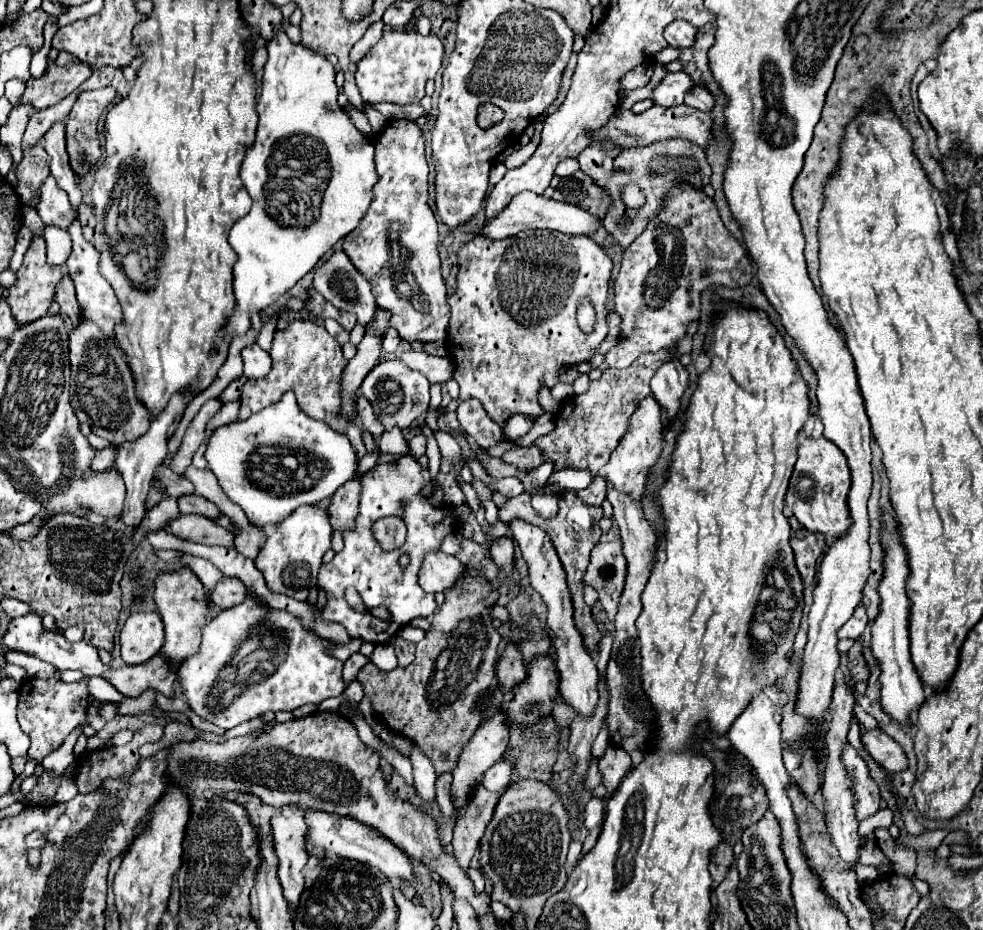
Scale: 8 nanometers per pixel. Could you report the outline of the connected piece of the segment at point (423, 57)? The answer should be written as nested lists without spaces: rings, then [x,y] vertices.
[[[384,32],[382,40],[358,62],[356,84],[364,102],[394,102],[410,104],[424,98],[424,84],[440,70],[444,56],[442,40],[434,34],[422,36],[414,32]]]

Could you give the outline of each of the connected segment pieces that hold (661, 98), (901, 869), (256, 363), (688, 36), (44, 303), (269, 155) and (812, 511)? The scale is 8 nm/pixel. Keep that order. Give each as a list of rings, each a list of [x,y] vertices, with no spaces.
[[[670,72],[664,82],[654,90],[654,102],[660,106],[676,106],[684,102],[688,88],[694,88],[694,80],[686,72]]]
[[[876,828],[874,834],[880,850],[892,860],[892,874],[912,878],[916,870],[916,850],[900,846],[898,840],[892,838],[886,828]]]
[[[258,344],[246,346],[242,350],[242,360],[244,360],[244,376],[246,378],[262,378],[270,372],[270,366],[272,366],[270,354],[264,352]]]
[[[674,20],[672,24],[666,26],[664,30],[664,38],[672,48],[690,48],[696,42],[696,34],[698,28],[694,28],[692,24],[684,22],[684,20]]]
[[[34,236],[34,242],[24,256],[24,264],[16,272],[16,284],[12,284],[12,288],[6,290],[8,292],[6,300],[8,300],[8,306],[12,308],[12,316],[16,316],[16,324],[28,324],[28,322],[38,320],[38,316],[44,316],[48,312],[48,306],[54,298],[54,286],[60,282],[60,278],[62,278],[62,270],[52,268],[46,262],[44,238]]]
[[[278,32],[278,34],[270,40],[270,44],[266,46],[266,50],[268,50],[268,60],[266,60],[266,64],[264,64],[262,92],[260,92],[260,96],[258,96],[258,106],[256,106],[258,118],[260,118],[260,120],[258,120],[258,130],[256,130],[256,140],[254,140],[254,146],[248,150],[246,160],[244,160],[242,170],[240,170],[240,176],[242,176],[242,180],[244,180],[244,186],[246,186],[246,190],[248,190],[248,194],[250,194],[250,198],[252,198],[254,204],[252,204],[252,210],[232,226],[230,238],[228,238],[232,250],[234,250],[236,256],[238,256],[238,260],[236,260],[236,264],[234,264],[234,294],[236,294],[236,302],[238,302],[238,304],[236,304],[234,316],[228,320],[228,326],[226,326],[226,330],[232,332],[234,336],[240,336],[240,334],[244,334],[244,332],[250,328],[250,312],[252,312],[252,310],[264,310],[266,306],[274,304],[286,290],[290,290],[302,276],[306,276],[306,274],[318,264],[318,260],[320,260],[338,240],[342,240],[346,234],[350,234],[350,232],[360,224],[360,220],[364,218],[366,210],[368,210],[370,204],[372,204],[372,188],[374,188],[374,184],[376,184],[376,180],[378,180],[378,174],[376,174],[376,168],[374,168],[374,146],[372,146],[372,142],[370,142],[368,138],[364,138],[364,136],[356,130],[356,126],[352,124],[352,120],[344,114],[344,110],[342,110],[342,108],[338,106],[338,102],[336,102],[338,88],[336,88],[336,84],[334,84],[334,74],[336,74],[336,72],[334,72],[334,66],[332,66],[324,56],[320,56],[318,52],[306,48],[302,42],[300,42],[300,44],[290,42],[290,38],[288,38],[284,32]]]
[[[808,438],[798,448],[798,460],[786,492],[786,504],[808,532],[822,534],[826,540],[838,540],[844,530],[852,526],[852,516],[848,512],[850,484],[850,468],[840,448],[826,438]]]

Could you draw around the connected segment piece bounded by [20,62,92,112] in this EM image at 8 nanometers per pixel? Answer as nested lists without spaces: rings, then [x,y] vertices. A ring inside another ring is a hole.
[[[76,62],[70,66],[50,64],[40,78],[28,80],[26,90],[20,98],[20,106],[28,104],[34,112],[44,110],[74,92],[90,74],[92,68],[84,62]]]

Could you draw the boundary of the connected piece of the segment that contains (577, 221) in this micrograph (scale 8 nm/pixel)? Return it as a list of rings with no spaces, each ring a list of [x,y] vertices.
[[[522,192],[518,196],[514,196],[514,200],[488,224],[484,224],[480,228],[480,234],[488,236],[490,240],[504,240],[510,236],[516,236],[522,230],[556,230],[556,232],[564,232],[564,234],[572,234],[572,236],[592,236],[598,228],[600,228],[602,220],[596,218],[594,214],[590,214],[588,210],[580,208],[580,206],[572,206],[566,202],[556,202],[556,200],[548,200],[544,196],[536,196],[534,192]]]

